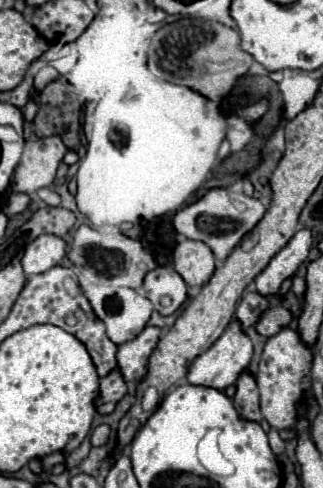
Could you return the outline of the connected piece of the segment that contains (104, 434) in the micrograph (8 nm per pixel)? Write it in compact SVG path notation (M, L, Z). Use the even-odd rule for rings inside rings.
M98 425L98 427L92 431L92 435L90 435L90 443L92 443L94 447L104 445L104 443L108 441L108 433L110 433L110 427L108 427L108 425Z

